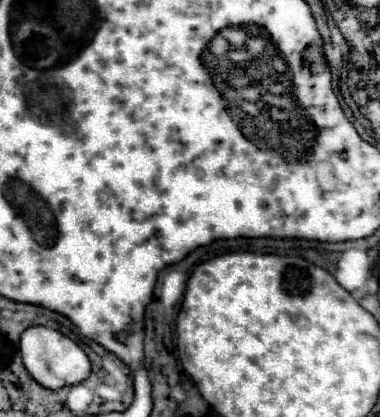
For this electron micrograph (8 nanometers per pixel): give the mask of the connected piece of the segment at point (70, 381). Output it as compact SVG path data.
M29 327L21 335L21 357L23 365L29 371L29 375L47 389L61 389L65 385L77 385L83 383L91 373L91 363L85 351L73 343L69 337L61 335L55 329L49 327Z

